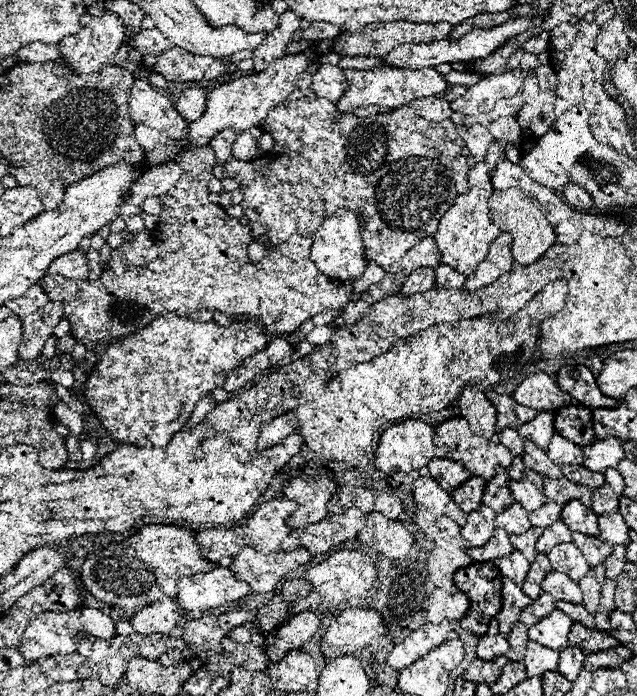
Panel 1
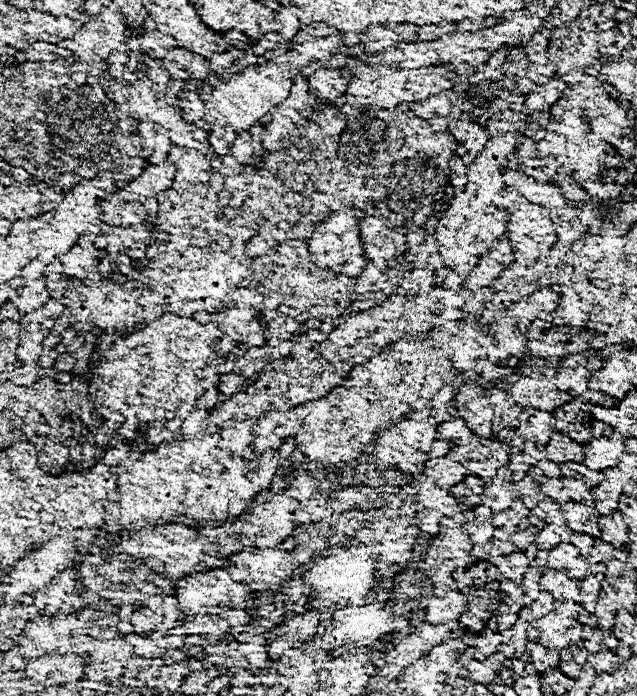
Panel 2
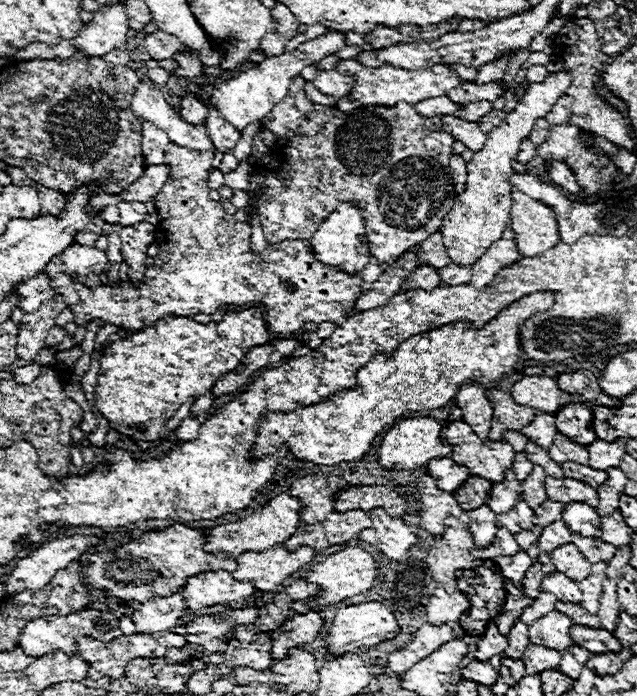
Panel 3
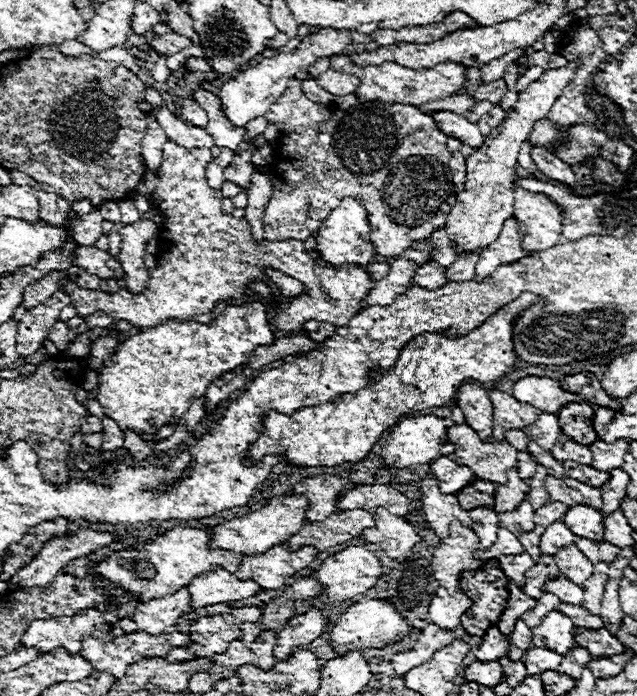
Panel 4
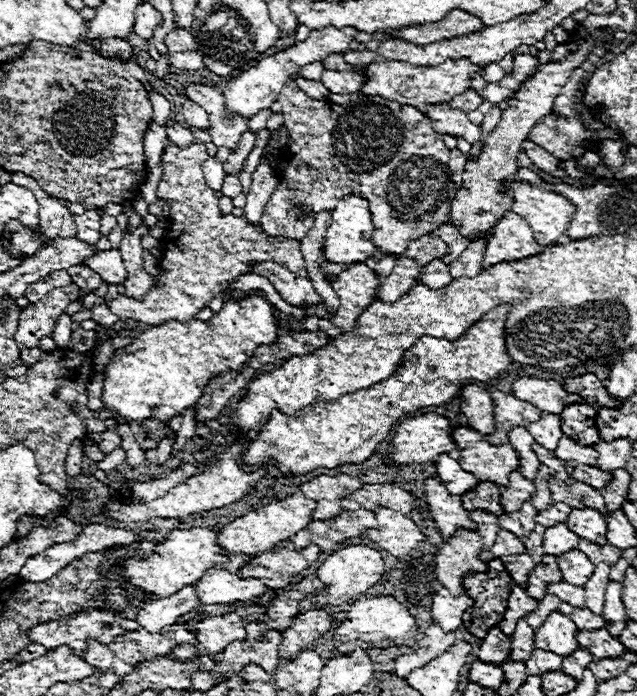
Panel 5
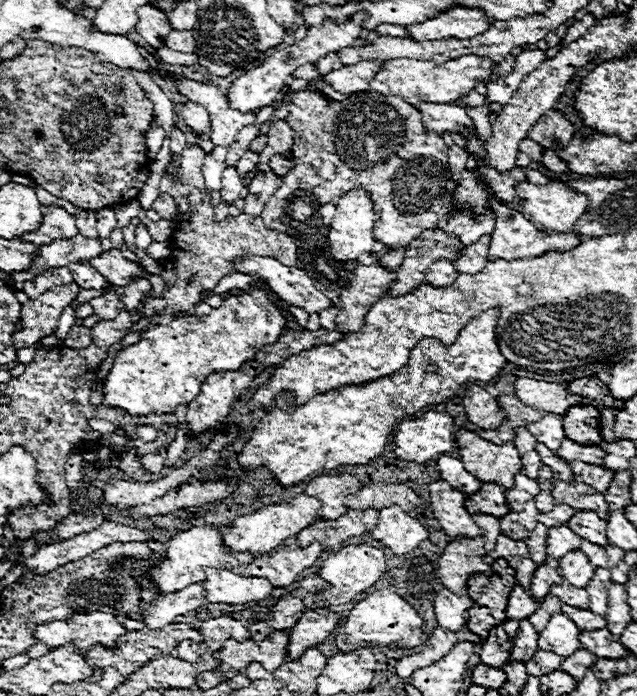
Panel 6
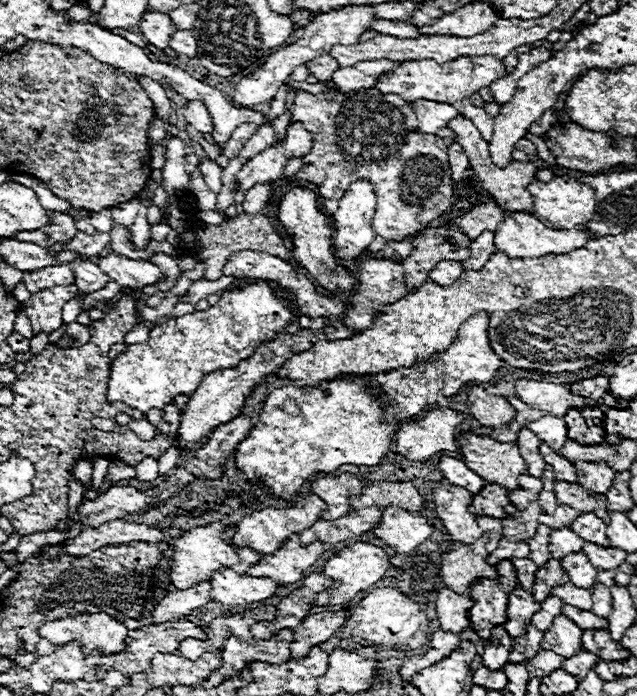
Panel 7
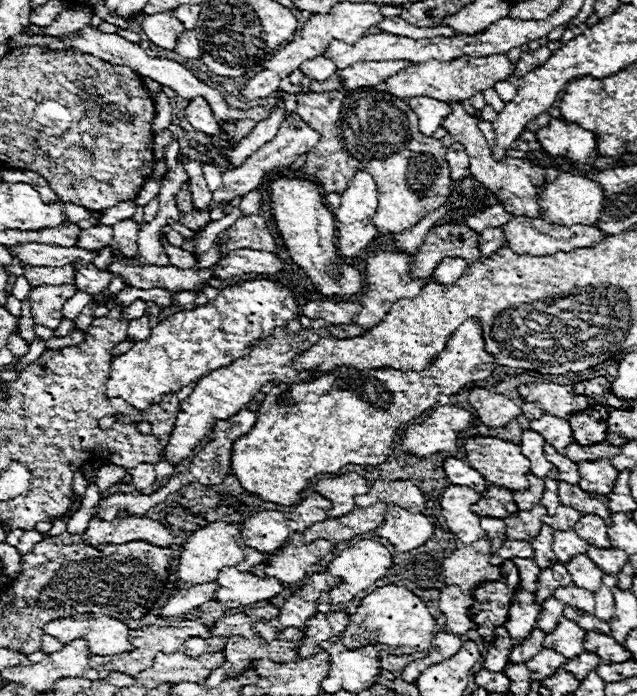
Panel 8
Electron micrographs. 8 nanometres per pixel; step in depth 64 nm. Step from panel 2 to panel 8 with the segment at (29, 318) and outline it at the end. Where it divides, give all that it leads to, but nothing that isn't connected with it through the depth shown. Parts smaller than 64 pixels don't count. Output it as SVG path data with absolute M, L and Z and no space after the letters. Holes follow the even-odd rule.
M74 284L32 288L28 300L30 300L30 312L34 324L56 330L58 324L62 322L62 306L74 294L76 294ZM12 334L8 338L8 348L14 356L22 357L29 351L29 344L23 343L23 339L19 335Z

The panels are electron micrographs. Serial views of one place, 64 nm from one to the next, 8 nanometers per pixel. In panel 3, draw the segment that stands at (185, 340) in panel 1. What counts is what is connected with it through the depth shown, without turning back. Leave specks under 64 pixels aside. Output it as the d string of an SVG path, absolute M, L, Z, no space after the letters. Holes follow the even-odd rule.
M248 308L240 314L226 312L220 322L210 324L164 316L144 330L106 344L94 388L96 408L124 436L144 442L170 438L198 396L210 390L222 374L234 370L250 348L268 342L260 308Z

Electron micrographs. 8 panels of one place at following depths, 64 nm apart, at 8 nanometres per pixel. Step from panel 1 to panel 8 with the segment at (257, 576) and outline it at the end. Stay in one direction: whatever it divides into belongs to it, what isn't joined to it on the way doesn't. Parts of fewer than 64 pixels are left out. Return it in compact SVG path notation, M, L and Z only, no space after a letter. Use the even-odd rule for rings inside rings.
M294 532L294 536L290 536L290 540L286 540L286 544L278 552L268 554L266 560L254 566L250 572L254 572L256 576L276 578L282 584L296 584L306 578L308 568L322 560L330 550L332 546L328 542L318 540L312 544L304 544L302 534Z

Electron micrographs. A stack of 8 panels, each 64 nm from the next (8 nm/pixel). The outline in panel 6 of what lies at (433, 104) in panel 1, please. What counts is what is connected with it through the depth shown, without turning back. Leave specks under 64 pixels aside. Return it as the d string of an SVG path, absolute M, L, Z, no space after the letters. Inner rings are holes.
M470 90L466 96L462 96L456 104L458 106L462 106L462 108L468 108L468 106L472 106L472 108L476 108L476 106L482 106L486 102L486 98L482 96L482 94L478 94L476 90Z

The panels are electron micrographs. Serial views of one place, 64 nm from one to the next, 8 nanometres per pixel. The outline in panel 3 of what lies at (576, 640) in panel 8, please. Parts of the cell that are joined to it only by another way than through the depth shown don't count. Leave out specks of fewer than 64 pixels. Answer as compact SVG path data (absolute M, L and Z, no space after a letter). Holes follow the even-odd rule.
M552 610L540 620L536 620L532 626L528 626L528 638L534 644L564 652L572 644L568 634L570 626L572 626L572 620L566 614Z

